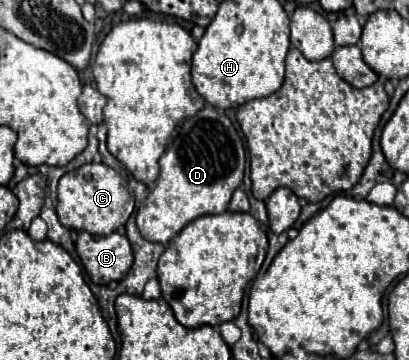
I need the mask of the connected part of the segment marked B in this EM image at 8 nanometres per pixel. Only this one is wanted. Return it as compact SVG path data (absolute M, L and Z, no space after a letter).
M79 231L75 245L81 263L95 285L109 285L111 281L121 281L133 265L131 243L125 235L111 233L101 237Z

